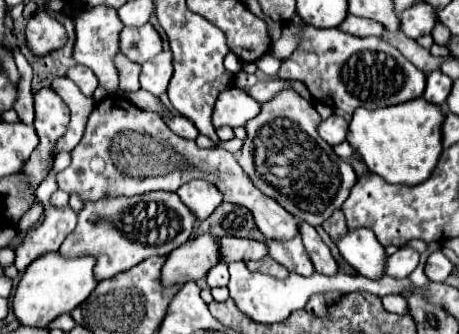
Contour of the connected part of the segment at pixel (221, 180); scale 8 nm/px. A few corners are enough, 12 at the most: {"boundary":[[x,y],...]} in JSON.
{"boundary":[[121,96],[95,104],[57,174],[81,200],[205,178],[265,238],[299,224],[227,150]]}

